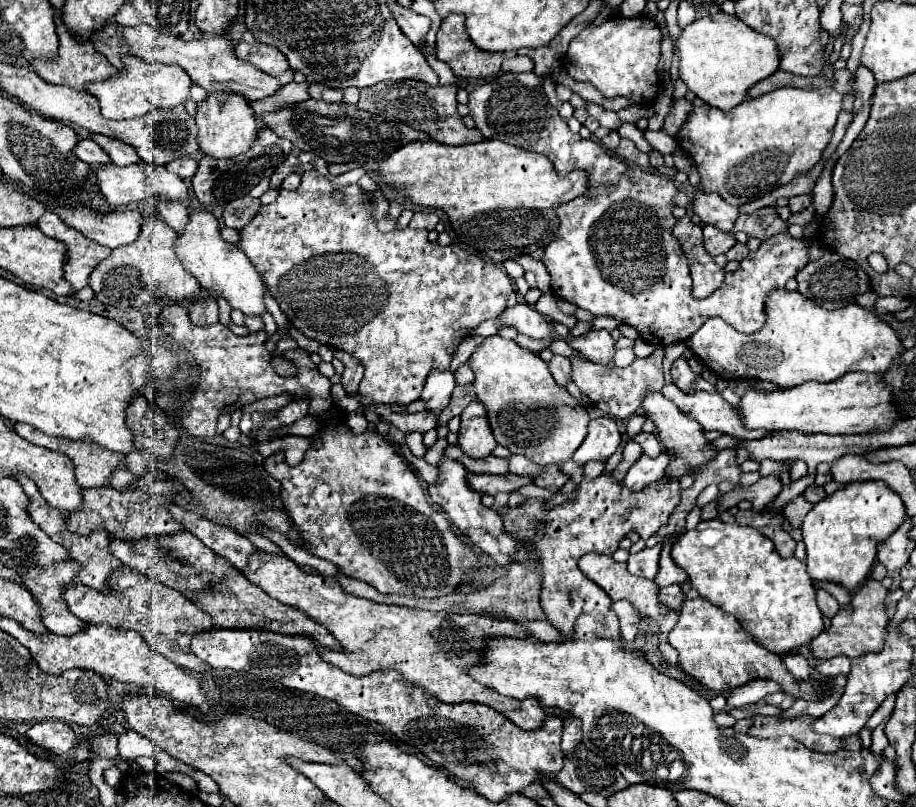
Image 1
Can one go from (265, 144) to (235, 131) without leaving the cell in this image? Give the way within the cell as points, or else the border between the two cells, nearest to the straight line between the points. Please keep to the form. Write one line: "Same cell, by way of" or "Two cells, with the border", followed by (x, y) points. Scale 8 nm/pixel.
Two cells, with the border (205, 156), (210, 156), (214, 159), (233, 159), (247, 153), (252, 148), (252, 145), (254, 145), (259, 130), (262, 127)

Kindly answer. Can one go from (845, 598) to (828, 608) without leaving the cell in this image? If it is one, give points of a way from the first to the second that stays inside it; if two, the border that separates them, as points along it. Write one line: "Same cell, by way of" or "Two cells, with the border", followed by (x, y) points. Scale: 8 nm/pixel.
Two cells, with the border (817, 587), (830, 593), (842, 606)

